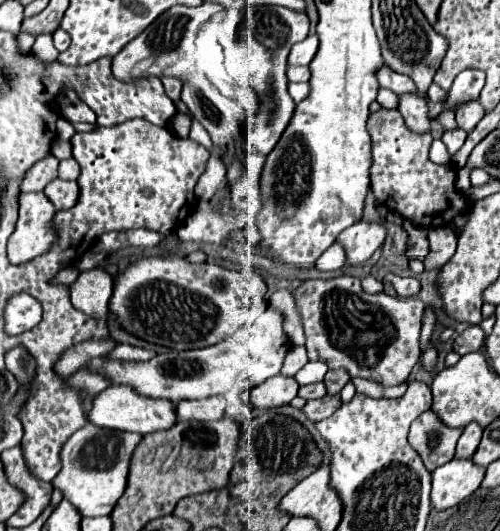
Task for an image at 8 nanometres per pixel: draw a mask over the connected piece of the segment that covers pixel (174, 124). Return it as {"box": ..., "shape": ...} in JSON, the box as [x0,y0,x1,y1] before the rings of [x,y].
{"box":[171,113,192,138],"shape":[[[177,113],[171,120],[171,127],[177,137],[187,138],[192,120],[188,115]]]}

